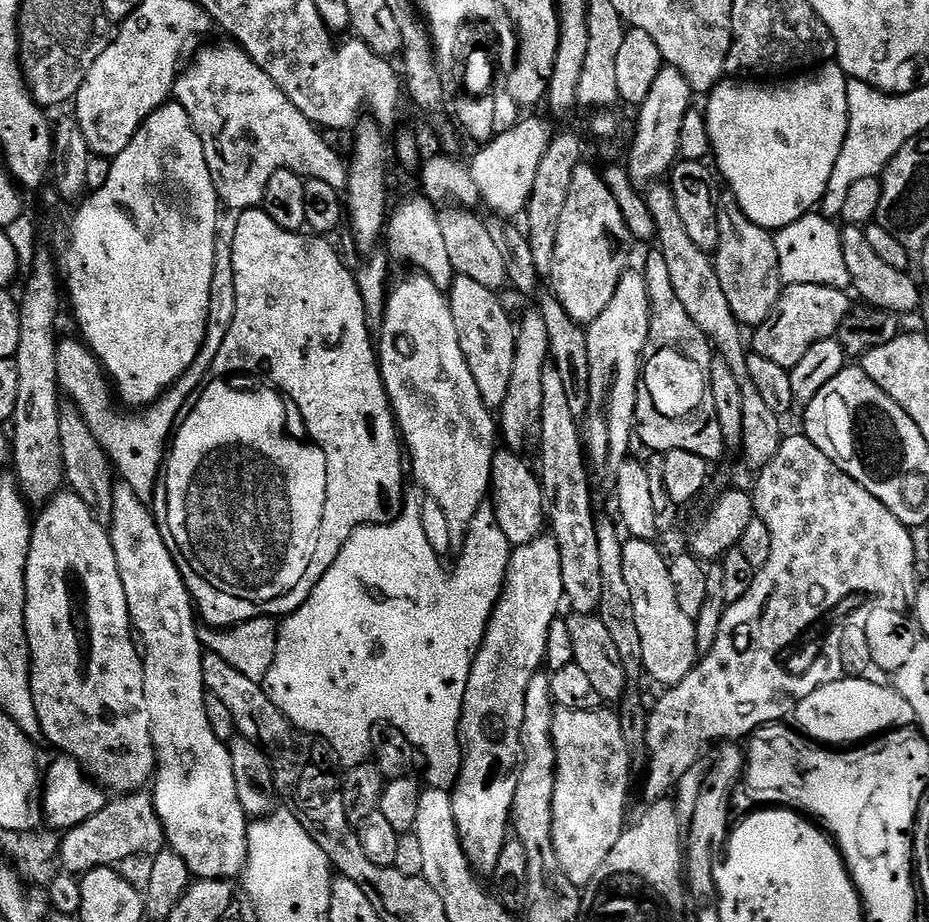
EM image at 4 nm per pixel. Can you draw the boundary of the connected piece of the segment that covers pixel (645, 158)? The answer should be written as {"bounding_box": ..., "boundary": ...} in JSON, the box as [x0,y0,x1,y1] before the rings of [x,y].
{"bounding_box":[626,66,694,186],"boundary":[[[665,66],[660,69],[658,78],[654,78],[654,86],[650,86],[650,94],[646,94],[646,102],[638,105],[640,117],[636,120],[636,133],[632,136],[632,149],[628,152],[626,167],[629,178],[636,186],[651,186],[661,178],[667,177],[673,164],[680,157],[680,131],[683,119],[693,107],[694,93],[690,82],[676,68]]]}

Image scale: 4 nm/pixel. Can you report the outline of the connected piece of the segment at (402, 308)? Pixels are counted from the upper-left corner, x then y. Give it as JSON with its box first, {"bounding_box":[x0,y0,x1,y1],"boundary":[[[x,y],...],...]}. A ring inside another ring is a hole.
{"bounding_box":[378,274,498,541],"boundary":[[[411,274],[405,280],[400,280],[391,285],[385,302],[385,318],[382,332],[378,337],[378,363],[380,376],[384,380],[384,388],[388,392],[388,401],[392,404],[392,415],[396,418],[398,431],[406,445],[406,456],[410,461],[410,476],[417,480],[428,491],[428,496],[440,507],[444,520],[448,523],[448,532],[456,539],[463,541],[466,529],[471,521],[482,511],[486,504],[492,484],[492,459],[498,451],[498,420],[493,409],[487,408],[482,402],[482,394],[478,394],[478,382],[474,382],[474,374],[470,374],[470,366],[466,362],[466,354],[462,354],[462,342],[458,338],[458,324],[454,322],[452,307],[448,305],[445,289],[434,286],[430,278],[423,274]]]}

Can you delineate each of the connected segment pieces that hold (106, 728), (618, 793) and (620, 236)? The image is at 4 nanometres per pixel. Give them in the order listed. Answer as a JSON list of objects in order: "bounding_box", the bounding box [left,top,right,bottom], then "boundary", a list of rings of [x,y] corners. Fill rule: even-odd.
[{"bounding_box":[24,490,154,794],"boundary":[[[61,490],[48,501],[47,504],[43,505],[39,509],[40,517],[37,515],[35,517],[34,523],[32,525],[32,541],[30,542],[30,550],[28,551],[28,561],[26,562],[26,574],[24,575],[24,581],[26,582],[26,606],[24,607],[24,629],[26,630],[26,639],[28,639],[28,658],[30,661],[30,671],[32,673],[32,698],[34,700],[34,710],[36,711],[36,723],[38,725],[39,731],[44,732],[44,736],[53,744],[57,749],[57,753],[63,754],[65,756],[70,756],[72,759],[80,763],[81,769],[87,772],[97,784],[103,786],[105,789],[111,790],[116,794],[127,794],[134,792],[145,787],[144,784],[153,779],[154,776],[154,753],[152,750],[152,735],[148,730],[148,712],[144,708],[144,661],[138,655],[137,645],[134,643],[134,629],[132,626],[132,619],[128,613],[128,603],[126,602],[126,590],[122,586],[122,574],[118,574],[118,558],[114,558],[114,546],[112,545],[112,537],[110,535],[109,529],[105,527],[103,523],[98,519],[96,513],[92,511],[90,506],[86,504],[76,494],[71,490]]]},{"bounding_box":[552,710,628,886],"boundary":[[[556,710],[552,714],[552,746],[556,752],[556,781],[554,782],[554,798],[552,799],[552,841],[554,851],[562,870],[570,878],[570,882],[577,886],[586,886],[598,874],[598,870],[606,862],[606,854],[614,850],[614,842],[624,833],[626,819],[624,820],[624,807],[628,804],[628,744],[624,741],[625,733],[613,721],[603,716],[603,711],[593,710],[590,712],[570,712],[567,710]]]},{"bounding_box":[550,164,629,326],"boundary":[[[581,164],[570,178],[566,206],[558,222],[558,240],[554,246],[554,262],[550,283],[551,291],[572,320],[581,326],[592,323],[614,298],[624,264],[624,240],[629,239],[622,212],[613,194],[607,188],[603,175],[588,165]]]}]

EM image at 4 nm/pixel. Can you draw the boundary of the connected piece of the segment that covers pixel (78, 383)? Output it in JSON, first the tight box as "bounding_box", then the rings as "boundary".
{"bounding_box":[56,226,237,502],"boundary":[[[232,226],[221,227],[216,233],[214,278],[210,290],[208,325],[206,326],[204,344],[200,347],[195,364],[156,403],[147,405],[143,411],[136,410],[129,414],[117,407],[105,373],[96,363],[95,356],[79,339],[76,339],[77,341],[61,339],[56,345],[56,365],[58,366],[61,393],[66,394],[67,399],[80,411],[86,426],[90,428],[94,438],[101,444],[102,450],[111,461],[111,467],[118,473],[119,479],[123,483],[129,484],[134,490],[134,494],[138,494],[138,498],[145,502],[151,501],[151,496],[156,492],[156,483],[160,480],[160,467],[162,469],[165,467],[166,453],[170,448],[170,437],[177,427],[178,417],[185,411],[190,397],[197,391],[198,384],[192,380],[201,379],[200,381],[203,381],[205,379],[206,369],[214,362],[214,358],[230,330],[230,322],[234,322],[237,298],[234,294],[233,238],[234,227]]]}

